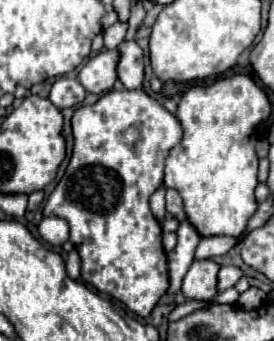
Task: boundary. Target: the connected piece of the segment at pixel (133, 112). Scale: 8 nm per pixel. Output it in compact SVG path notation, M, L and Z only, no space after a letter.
M143 89L107 91L93 105L77 107L71 117L73 155L65 175L45 203L45 217L61 217L71 225L71 243L81 257L81 277L103 293L123 301L137 317L149 317L169 287L162 228L149 209L149 197L163 185L163 165L169 151L181 143L183 129L173 113L151 99Z

